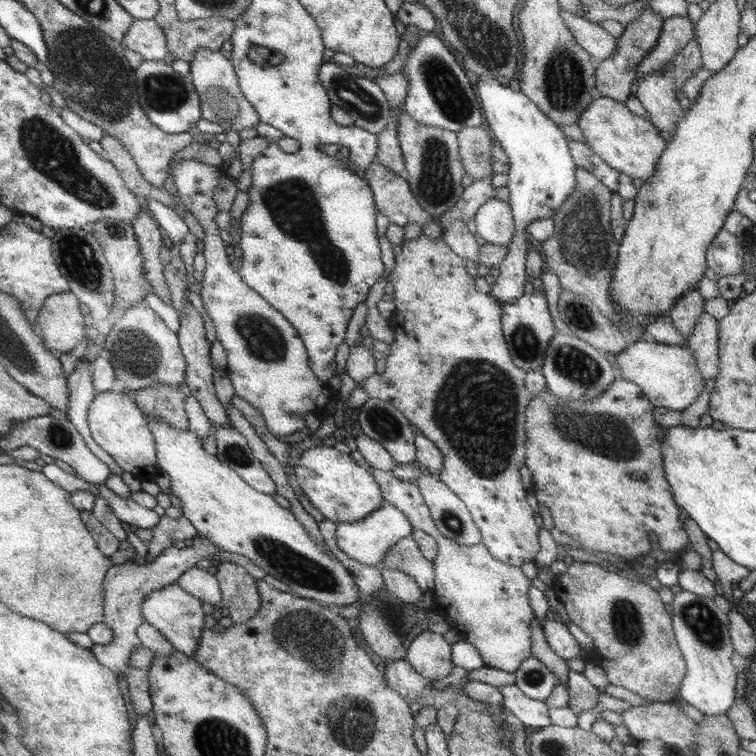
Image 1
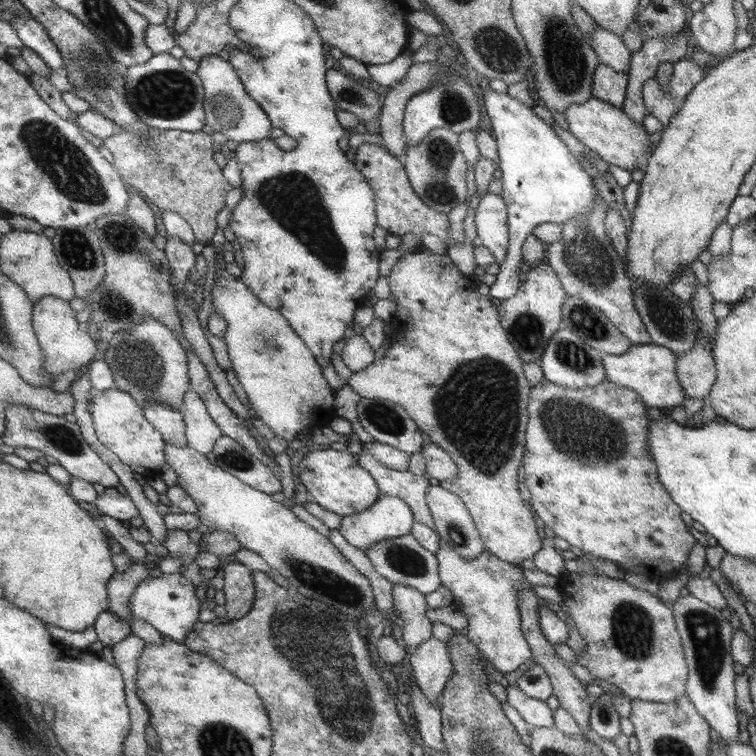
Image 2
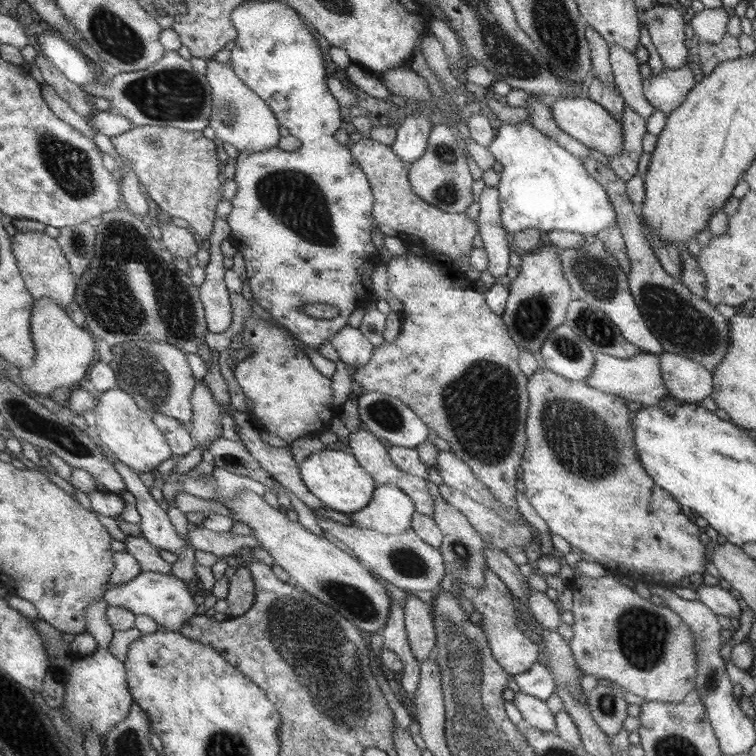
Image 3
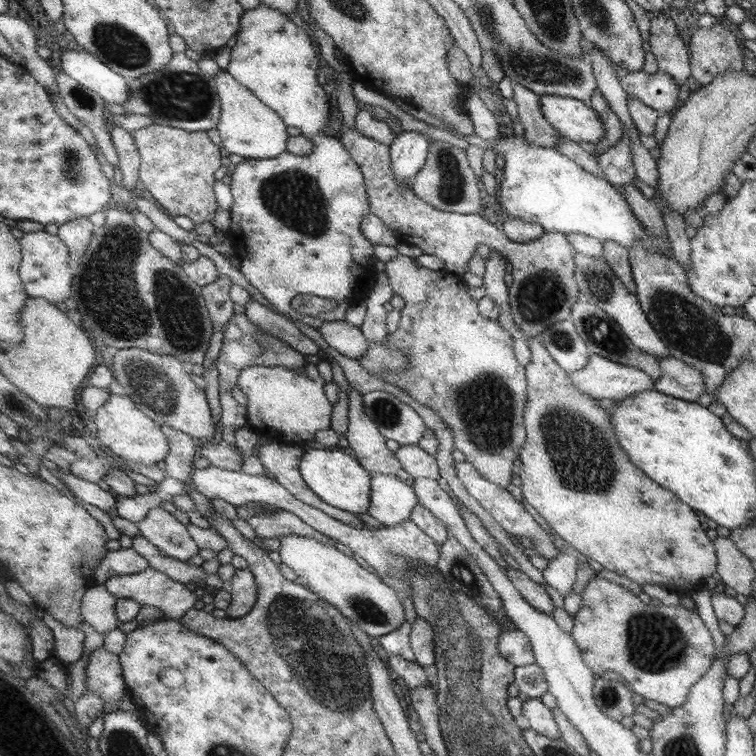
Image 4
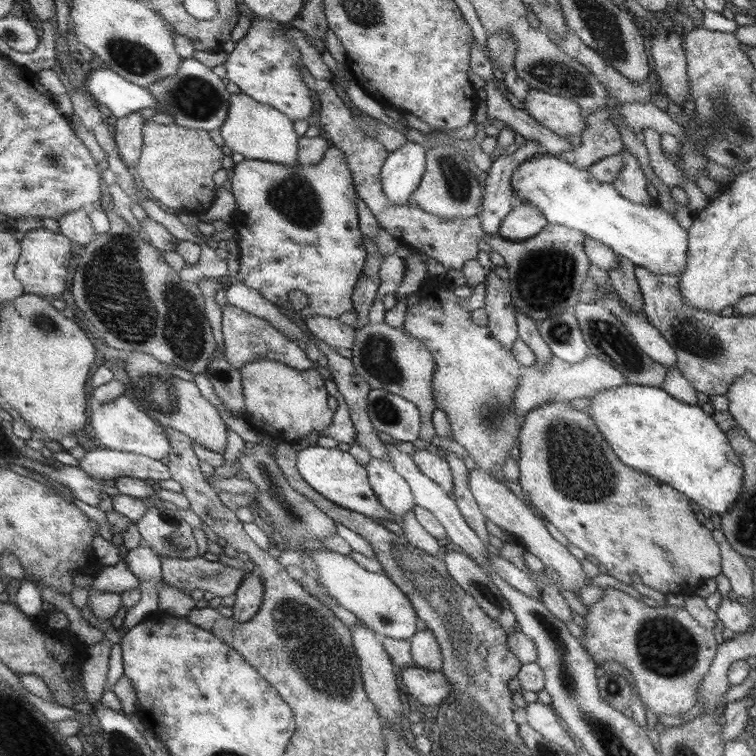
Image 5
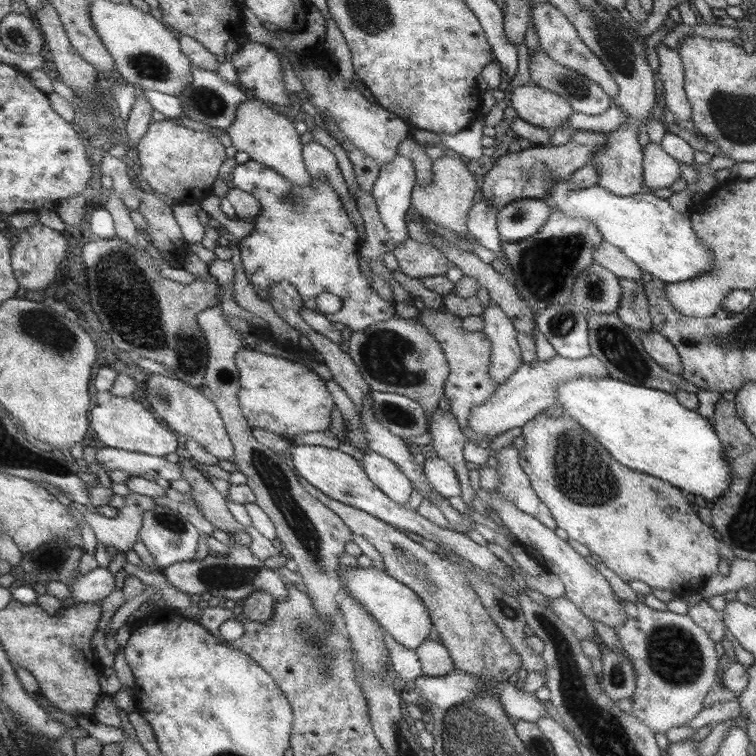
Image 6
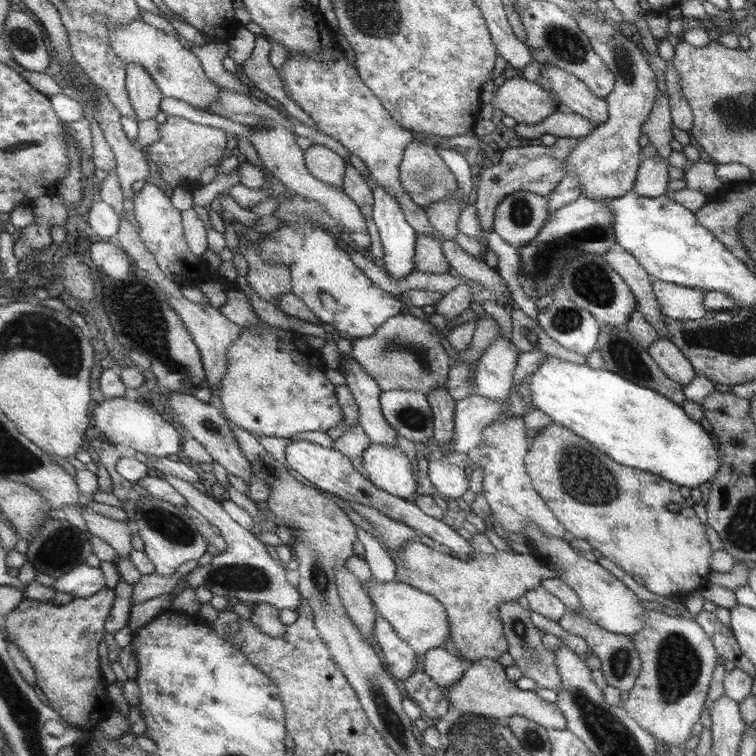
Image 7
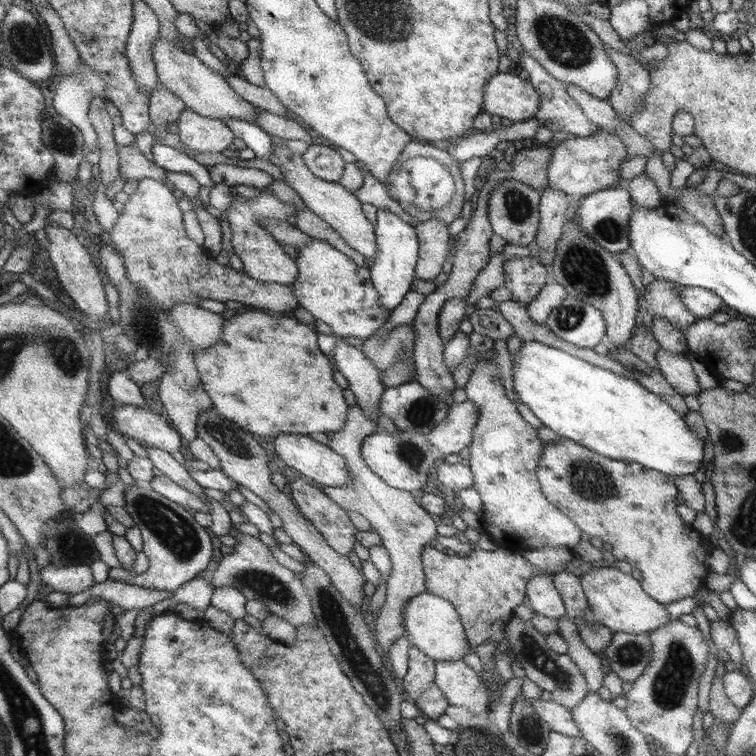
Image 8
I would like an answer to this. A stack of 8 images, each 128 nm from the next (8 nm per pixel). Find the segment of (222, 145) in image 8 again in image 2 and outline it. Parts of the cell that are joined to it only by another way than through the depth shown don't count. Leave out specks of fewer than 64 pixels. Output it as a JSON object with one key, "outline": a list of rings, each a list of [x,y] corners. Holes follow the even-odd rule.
{"outline":[[[152,128],[148,136],[136,136],[119,129],[104,138],[102,146],[112,154],[113,166],[132,189],[159,210],[177,213],[191,227],[197,243],[209,243],[216,228],[215,216],[225,206],[225,194],[232,188],[213,162],[209,134]]]}

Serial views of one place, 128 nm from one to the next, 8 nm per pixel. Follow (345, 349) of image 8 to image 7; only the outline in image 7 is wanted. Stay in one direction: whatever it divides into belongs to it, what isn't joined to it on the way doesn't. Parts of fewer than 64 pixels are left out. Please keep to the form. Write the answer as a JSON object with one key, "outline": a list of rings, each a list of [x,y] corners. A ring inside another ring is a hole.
{"outline":[[[346,355],[341,364],[344,368],[344,384],[357,404],[358,425],[371,439],[371,444],[397,445],[395,438],[398,434],[381,415],[379,405],[381,390],[377,383],[350,356]]]}

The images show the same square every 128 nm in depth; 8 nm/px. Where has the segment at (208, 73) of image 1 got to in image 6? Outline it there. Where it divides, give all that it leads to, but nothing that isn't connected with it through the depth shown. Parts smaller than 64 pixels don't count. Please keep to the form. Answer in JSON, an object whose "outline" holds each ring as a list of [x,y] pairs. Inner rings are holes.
{"outline":[[[247,99],[237,105],[234,117],[224,132],[231,139],[232,151],[245,152],[249,159],[277,171],[289,183],[307,186],[310,185],[312,177],[304,167],[303,146],[292,123],[283,115],[271,111],[266,103]]]}

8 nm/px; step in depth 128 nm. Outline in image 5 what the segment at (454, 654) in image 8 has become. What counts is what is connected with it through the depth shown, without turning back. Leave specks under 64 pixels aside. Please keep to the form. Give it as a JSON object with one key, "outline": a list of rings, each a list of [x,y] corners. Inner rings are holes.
{"outline":[[[314,546],[307,551],[308,558],[314,562],[316,582],[319,589],[324,591],[336,604],[349,610],[359,622],[375,634],[394,639],[409,639],[415,631],[416,613],[407,595],[393,586],[393,581],[381,573],[367,572],[359,568],[349,555],[339,554],[320,546]]]}

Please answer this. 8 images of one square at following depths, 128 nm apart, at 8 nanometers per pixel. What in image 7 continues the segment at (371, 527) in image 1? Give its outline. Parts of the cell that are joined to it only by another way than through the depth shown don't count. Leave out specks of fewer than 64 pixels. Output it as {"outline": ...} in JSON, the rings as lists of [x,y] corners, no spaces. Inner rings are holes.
{"outline":[[[370,444],[363,454],[365,476],[387,494],[409,500],[415,490],[409,460],[397,445]]]}

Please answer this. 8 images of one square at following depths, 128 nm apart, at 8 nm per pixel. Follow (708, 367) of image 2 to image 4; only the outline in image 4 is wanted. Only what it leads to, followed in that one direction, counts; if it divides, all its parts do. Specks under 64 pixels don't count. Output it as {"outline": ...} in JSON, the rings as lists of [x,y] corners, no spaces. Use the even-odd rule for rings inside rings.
{"outline":[[[672,356],[657,359],[661,374],[654,381],[653,389],[685,402],[696,402],[704,393],[702,374]]]}

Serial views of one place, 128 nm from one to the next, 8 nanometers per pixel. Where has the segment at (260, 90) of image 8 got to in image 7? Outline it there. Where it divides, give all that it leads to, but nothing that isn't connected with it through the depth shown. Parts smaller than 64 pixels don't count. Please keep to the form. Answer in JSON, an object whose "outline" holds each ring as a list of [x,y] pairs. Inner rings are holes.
{"outline":[[[208,42],[198,47],[190,43],[186,45],[192,51],[192,54],[200,60],[201,67],[209,80],[215,82],[219,87],[253,96],[251,90],[243,82],[227,73],[221,66],[220,60],[226,56],[228,50],[225,42]]]}

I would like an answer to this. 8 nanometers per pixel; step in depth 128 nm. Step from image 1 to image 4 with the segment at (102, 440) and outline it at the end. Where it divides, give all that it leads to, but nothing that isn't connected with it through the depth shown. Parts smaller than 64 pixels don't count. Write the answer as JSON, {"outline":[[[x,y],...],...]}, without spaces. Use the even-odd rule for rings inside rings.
{"outline":[[[109,392],[104,404],[92,414],[95,417],[93,420],[96,432],[95,441],[102,452],[106,452],[118,460],[128,460],[143,466],[161,462],[167,456],[168,439],[159,432],[157,424],[153,424],[153,420],[148,417],[148,414],[143,416],[137,410],[136,404],[129,397]]]}

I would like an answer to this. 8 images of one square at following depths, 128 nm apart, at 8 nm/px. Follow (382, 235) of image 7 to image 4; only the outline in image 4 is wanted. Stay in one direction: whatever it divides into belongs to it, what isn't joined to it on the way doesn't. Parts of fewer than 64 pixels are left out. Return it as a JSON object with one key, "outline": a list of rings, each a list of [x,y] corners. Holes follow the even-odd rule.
{"outline":[[[417,131],[403,132],[395,135],[388,149],[391,151],[392,171],[396,179],[409,184],[427,157],[426,136]]]}

